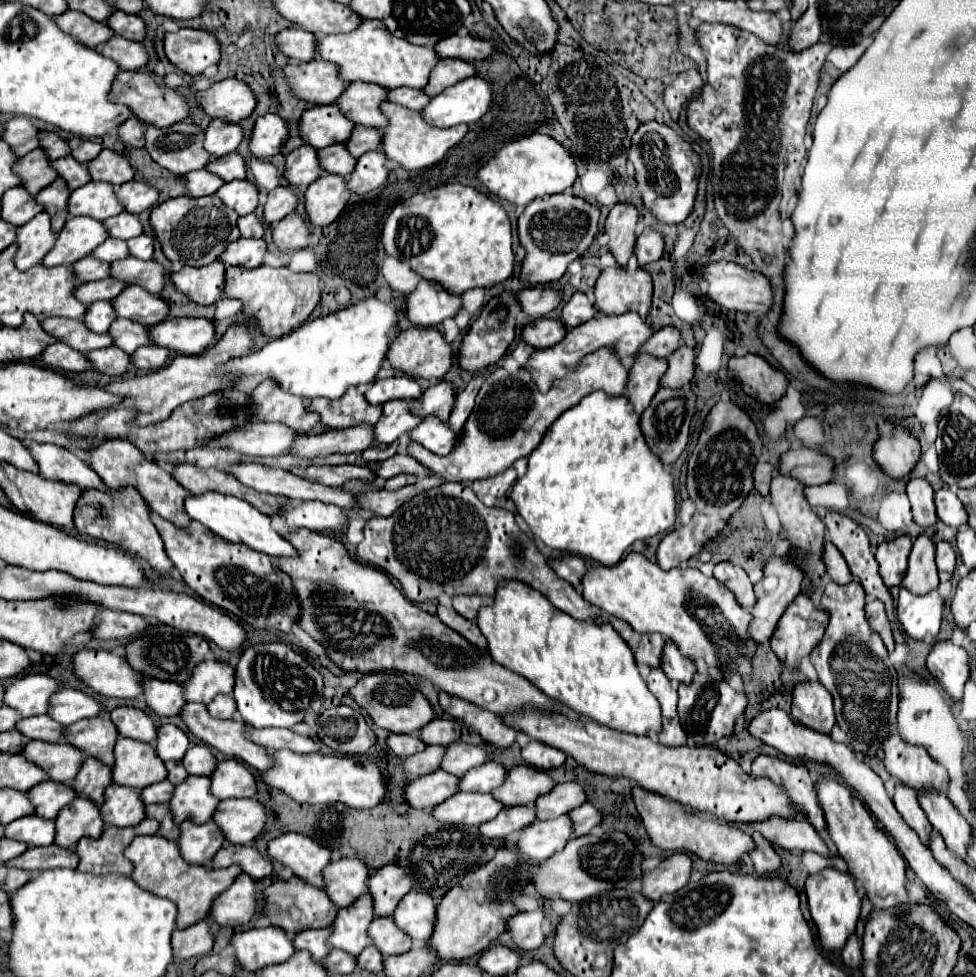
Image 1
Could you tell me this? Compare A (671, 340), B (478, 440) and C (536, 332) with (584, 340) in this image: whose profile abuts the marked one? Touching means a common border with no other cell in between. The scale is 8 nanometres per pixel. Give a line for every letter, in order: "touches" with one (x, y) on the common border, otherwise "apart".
A: touches (646, 342)
B: touches (572, 368)
C: touches (555, 344)

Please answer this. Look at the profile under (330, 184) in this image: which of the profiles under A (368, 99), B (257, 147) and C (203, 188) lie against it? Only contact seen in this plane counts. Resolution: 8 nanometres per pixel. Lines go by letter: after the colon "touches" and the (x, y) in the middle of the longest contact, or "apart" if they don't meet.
A: apart
B: apart
C: apart

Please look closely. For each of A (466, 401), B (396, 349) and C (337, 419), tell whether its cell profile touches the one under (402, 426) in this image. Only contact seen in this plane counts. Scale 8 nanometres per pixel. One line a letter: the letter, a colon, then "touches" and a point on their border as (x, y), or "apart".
A: apart
B: apart
C: touches (381, 415)

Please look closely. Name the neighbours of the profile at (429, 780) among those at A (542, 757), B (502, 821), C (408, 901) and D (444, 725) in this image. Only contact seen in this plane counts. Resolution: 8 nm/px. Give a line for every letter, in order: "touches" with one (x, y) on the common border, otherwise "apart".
A: apart
B: apart
C: apart
D: apart

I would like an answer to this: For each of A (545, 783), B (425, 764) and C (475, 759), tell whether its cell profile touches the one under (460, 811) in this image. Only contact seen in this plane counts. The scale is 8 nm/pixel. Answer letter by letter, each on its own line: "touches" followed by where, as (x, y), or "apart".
A: touches (498, 799)
B: apart
C: apart

